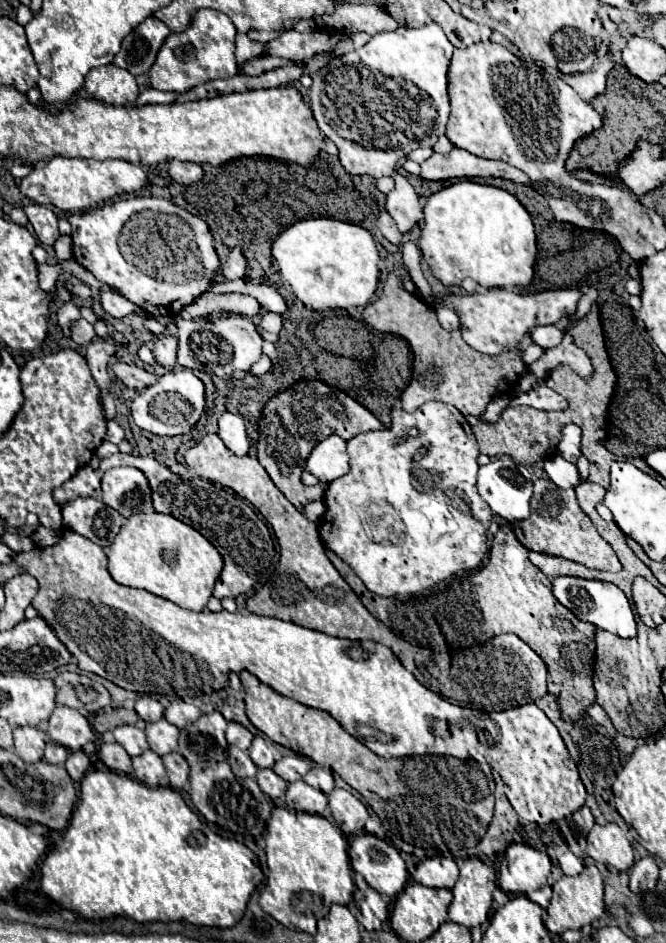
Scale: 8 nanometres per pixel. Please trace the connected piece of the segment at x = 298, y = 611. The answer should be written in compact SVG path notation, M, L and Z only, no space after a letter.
M205 435L195 447L187 449L185 459L187 465L199 477L231 487L239 497L245 497L267 519L267 523L271 523L275 531L275 537L281 547L279 565L273 577L253 597L247 599L247 609L251 613L291 621L301 627L315 629L333 637L357 641L371 639L375 643L381 643L397 655L401 665L407 671L411 671L421 685L429 687L429 649L421 649L399 639L389 627L385 627L363 607L359 597L327 559L321 547L317 525L307 521L303 513L295 511L295 507L287 499L283 499L283 493L271 483L267 471L255 457L235 457L231 455L231 451L227 451L227 447L217 435Z

